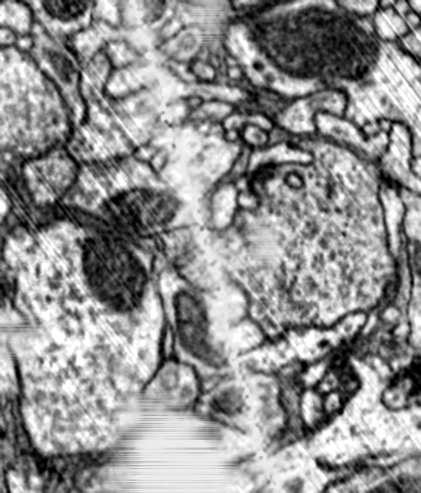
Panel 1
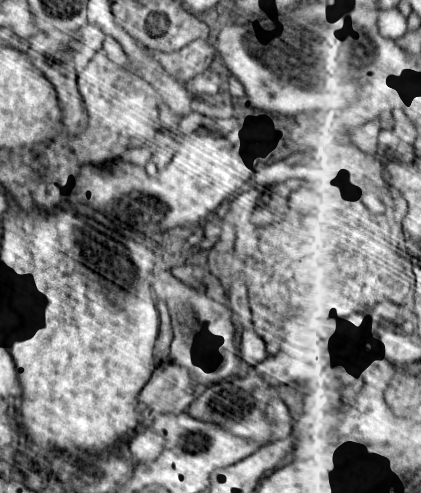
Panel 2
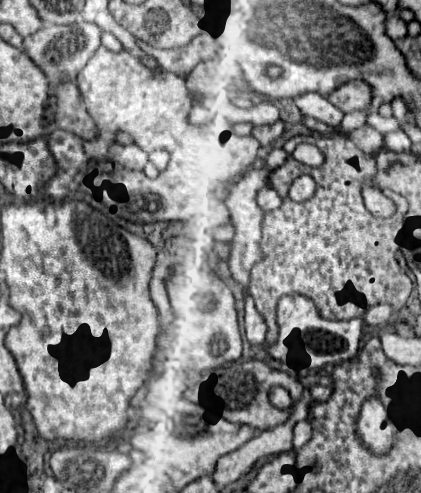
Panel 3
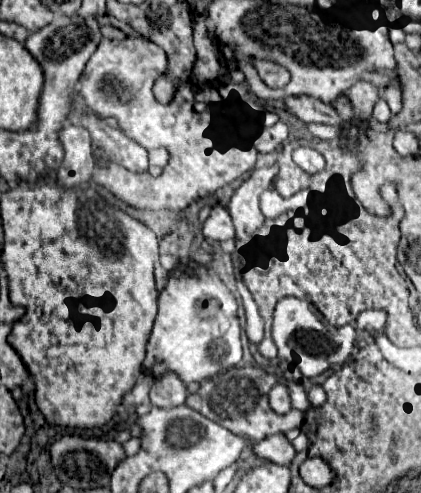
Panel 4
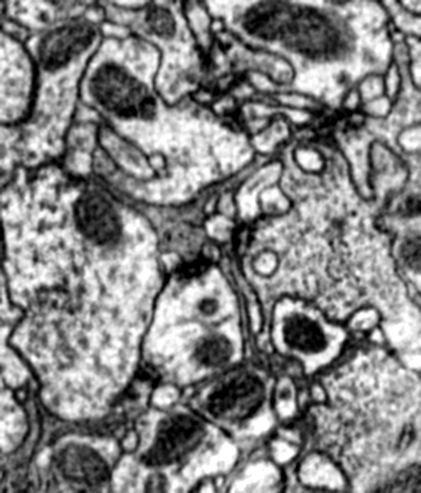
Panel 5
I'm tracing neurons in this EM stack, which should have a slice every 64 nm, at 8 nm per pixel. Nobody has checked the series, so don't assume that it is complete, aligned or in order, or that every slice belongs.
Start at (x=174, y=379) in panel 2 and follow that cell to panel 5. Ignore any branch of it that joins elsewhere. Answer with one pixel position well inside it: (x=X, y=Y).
(x=164, y=397)

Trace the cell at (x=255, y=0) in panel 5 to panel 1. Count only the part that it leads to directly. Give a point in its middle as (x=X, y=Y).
(x=294, y=47)

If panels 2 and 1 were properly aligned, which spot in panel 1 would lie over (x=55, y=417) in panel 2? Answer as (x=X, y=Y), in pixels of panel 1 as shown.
(x=58, y=416)

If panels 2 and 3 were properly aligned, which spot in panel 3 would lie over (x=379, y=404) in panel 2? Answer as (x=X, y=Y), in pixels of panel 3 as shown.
(x=380, y=407)

